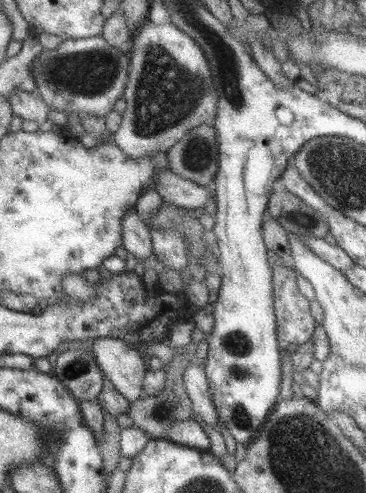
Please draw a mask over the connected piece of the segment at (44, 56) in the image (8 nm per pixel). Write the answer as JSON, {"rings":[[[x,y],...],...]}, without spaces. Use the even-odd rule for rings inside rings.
{"rings":[[[102,35],[64,40],[57,48],[41,49],[31,61],[30,73],[35,92],[50,110],[73,112],[83,116],[104,117],[115,108],[115,102],[124,96],[129,81],[130,57],[127,49],[111,46]]]}

